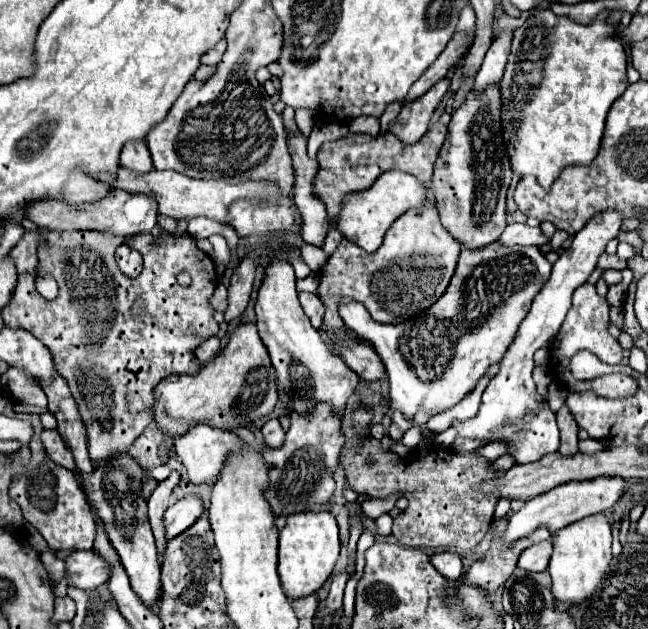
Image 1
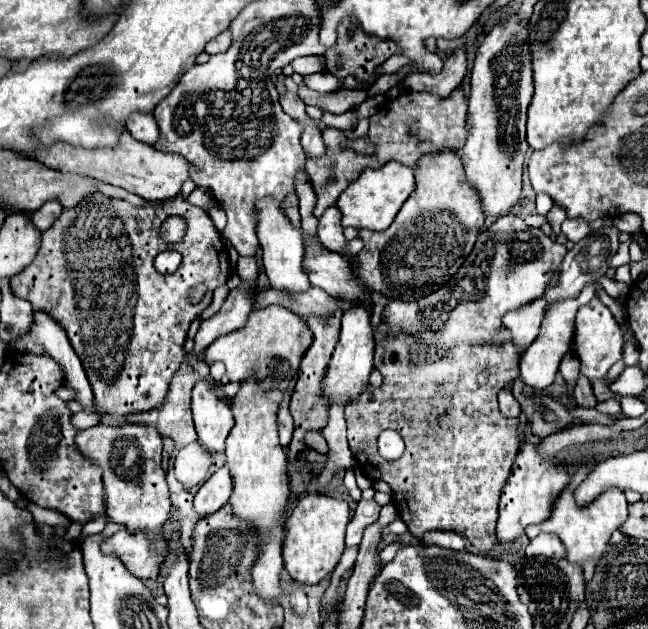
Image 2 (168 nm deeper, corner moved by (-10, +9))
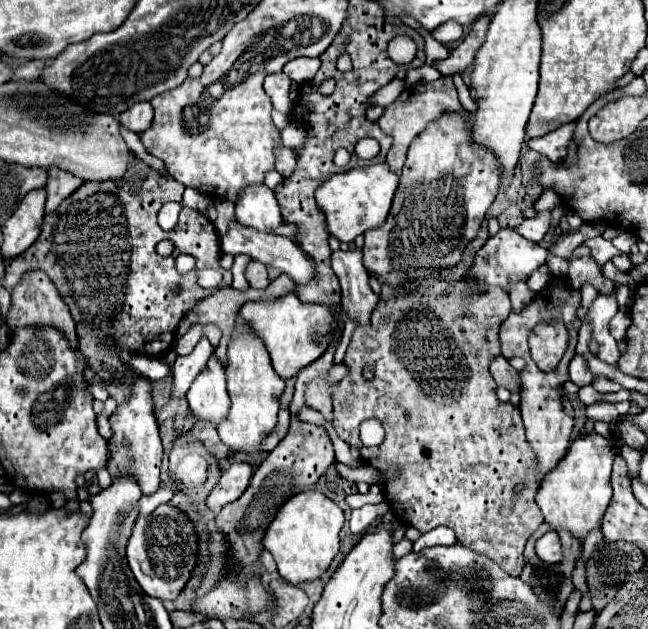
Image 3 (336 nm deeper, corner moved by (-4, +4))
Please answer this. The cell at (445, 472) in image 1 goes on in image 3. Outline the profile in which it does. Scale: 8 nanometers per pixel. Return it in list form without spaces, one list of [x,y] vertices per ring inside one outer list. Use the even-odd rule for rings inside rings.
[[[442,278],[412,294],[388,302],[380,300],[370,316],[370,328],[356,328],[346,350],[344,364],[348,376],[334,390],[332,422],[344,442],[360,448],[366,464],[378,470],[400,466],[400,476],[384,484],[384,494],[402,524],[414,526],[422,534],[438,526],[448,526],[456,532],[460,544],[486,554],[510,576],[519,577],[524,568],[526,542],[544,522],[544,516],[535,502],[539,487],[537,457],[530,452],[530,444],[526,444],[520,408],[496,398],[498,384],[488,370],[490,360],[500,356],[498,330],[512,310],[510,298],[502,288],[486,290],[470,292],[466,278]],[[364,366],[374,368],[374,380],[368,382],[362,378]],[[366,418],[378,418],[384,424],[386,438],[380,446],[362,446],[358,426]],[[518,480],[526,480],[526,488],[514,496]]]

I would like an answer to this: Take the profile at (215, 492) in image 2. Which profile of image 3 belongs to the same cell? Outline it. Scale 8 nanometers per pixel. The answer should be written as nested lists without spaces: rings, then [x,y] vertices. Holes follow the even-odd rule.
[[[236,460],[232,462],[224,472],[216,488],[212,490],[208,498],[208,508],[214,512],[220,512],[226,504],[238,500],[242,492],[248,488],[250,478],[254,474],[254,464],[246,464],[246,460]]]

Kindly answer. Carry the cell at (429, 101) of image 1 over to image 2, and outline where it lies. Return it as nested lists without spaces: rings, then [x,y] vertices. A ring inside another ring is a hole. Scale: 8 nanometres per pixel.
[[[460,49],[454,55],[450,55],[444,61],[444,69],[438,75],[410,75],[404,79],[404,83],[412,91],[426,91],[434,93],[440,99],[446,99],[448,93],[452,93],[466,75],[466,53]]]

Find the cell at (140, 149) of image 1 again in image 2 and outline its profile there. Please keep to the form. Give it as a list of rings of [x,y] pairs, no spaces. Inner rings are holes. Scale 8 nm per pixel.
[[[134,113],[128,121],[126,121],[126,129],[130,131],[130,135],[146,145],[154,145],[160,137],[160,129],[154,121],[154,117],[148,113],[148,115],[140,115],[140,113]]]

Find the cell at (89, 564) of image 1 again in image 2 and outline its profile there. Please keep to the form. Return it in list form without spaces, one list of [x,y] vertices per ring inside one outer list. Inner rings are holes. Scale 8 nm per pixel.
[[[126,529],[114,533],[108,541],[100,547],[106,555],[116,555],[124,567],[140,577],[140,579],[154,579],[158,575],[158,565],[166,551],[166,541],[162,537],[162,531],[146,535],[146,533],[130,533]]]

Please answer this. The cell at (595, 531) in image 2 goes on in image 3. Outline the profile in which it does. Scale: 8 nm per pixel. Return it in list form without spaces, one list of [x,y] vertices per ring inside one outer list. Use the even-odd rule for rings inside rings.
[[[596,432],[580,434],[570,444],[566,456],[562,458],[562,464],[558,464],[558,468],[554,468],[554,472],[550,472],[546,480],[542,480],[536,494],[536,504],[540,506],[544,520],[550,524],[550,528],[562,526],[570,530],[576,540],[582,540],[594,526],[602,522],[602,516],[612,498],[610,474],[614,456],[616,448],[612,440],[606,440]]]

